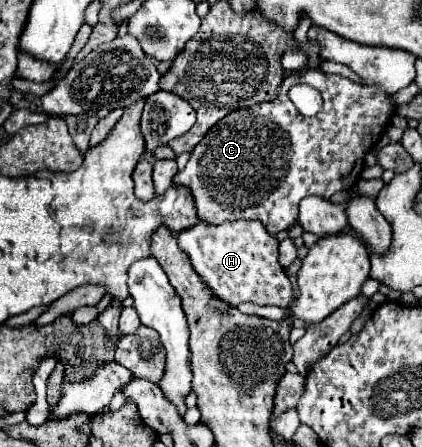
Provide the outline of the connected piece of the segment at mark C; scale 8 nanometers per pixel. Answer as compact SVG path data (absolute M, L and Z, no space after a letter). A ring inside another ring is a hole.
M310 69L310 73L306 71L300 77L288 75L276 101L260 103L250 109L236 109L218 121L218 125L214 125L214 129L210 129L210 133L194 147L186 169L176 173L174 183L186 185L194 191L200 219L212 221L214 225L232 219L258 219L266 225L270 235L276 235L278 231L290 229L296 223L298 203L304 197L318 195L322 199L330 199L334 193L348 191L358 183L364 171L364 155L378 143L386 123L392 119L392 109L394 105L390 97L378 93L378 89L352 83L340 75L328 75L318 69ZM300 83L320 91L324 107L318 115L304 117L290 101L288 91Z

